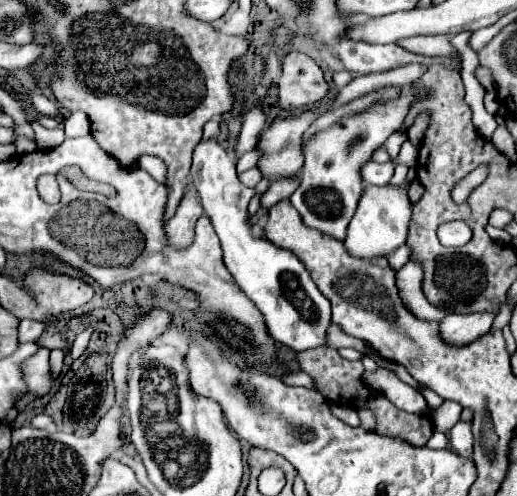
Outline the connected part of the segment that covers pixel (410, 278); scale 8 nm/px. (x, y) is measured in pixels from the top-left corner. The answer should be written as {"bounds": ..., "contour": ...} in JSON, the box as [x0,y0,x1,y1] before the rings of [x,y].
{"bounds":[397,261,447,321],"contour":[[[409,261],[397,271],[397,287],[407,303],[407,309],[411,309],[417,317],[425,321],[441,321],[447,315],[445,309],[427,301],[423,293],[423,265],[419,265],[419,261]]]}

